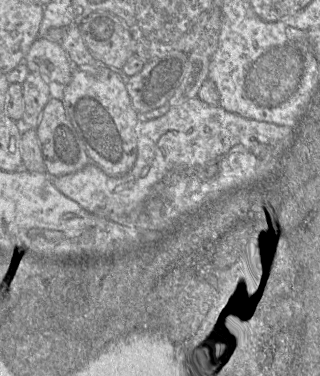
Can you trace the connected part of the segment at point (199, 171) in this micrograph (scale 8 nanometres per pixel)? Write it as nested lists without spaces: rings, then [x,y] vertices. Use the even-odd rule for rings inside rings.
[[[195,97],[171,107],[163,116],[138,123],[137,159],[126,174],[109,176],[90,163],[75,173],[49,177],[60,192],[93,214],[141,230],[173,232],[185,216],[224,194],[262,180],[271,186],[281,174],[280,162],[293,143],[294,133],[295,126],[245,118]]]

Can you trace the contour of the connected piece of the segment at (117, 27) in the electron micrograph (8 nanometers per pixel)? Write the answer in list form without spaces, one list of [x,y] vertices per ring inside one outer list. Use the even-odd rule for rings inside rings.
[[[93,12],[79,28],[87,48],[102,65],[122,72],[125,63],[135,54],[129,29],[111,12]]]

